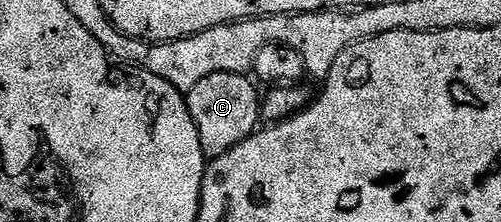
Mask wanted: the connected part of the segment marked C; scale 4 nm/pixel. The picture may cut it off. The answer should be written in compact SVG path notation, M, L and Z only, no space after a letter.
M210 73L210 77L202 77L202 81L194 85L194 89L187 91L190 117L194 117L194 125L198 125L198 141L202 141L205 160L222 157L227 151L234 149L234 145L255 135L261 126L262 95L261 92L256 92L255 85L248 78L247 74Z

